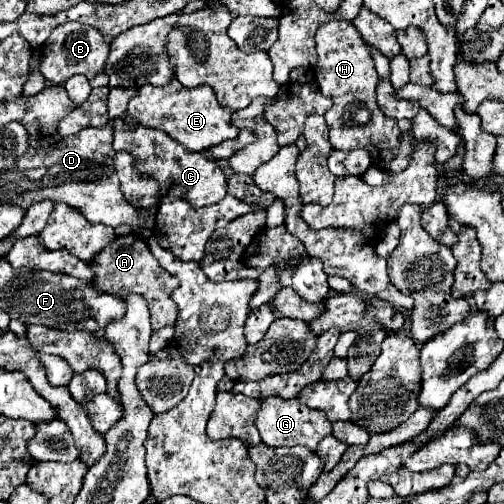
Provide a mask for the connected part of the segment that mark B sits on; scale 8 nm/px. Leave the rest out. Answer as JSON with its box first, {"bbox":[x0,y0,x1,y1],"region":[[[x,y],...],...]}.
{"bbox":[39,23,109,87],"region":[[[63,23],[59,27],[59,33],[55,33],[51,37],[51,43],[53,45],[45,45],[43,47],[43,53],[41,53],[41,63],[39,63],[39,71],[41,75],[59,85],[59,83],[65,83],[69,77],[81,73],[89,79],[89,83],[93,87],[105,87],[109,77],[105,73],[105,61],[107,61],[107,55],[109,55],[109,39],[103,37],[95,27],[91,25],[83,25],[83,23]]]}

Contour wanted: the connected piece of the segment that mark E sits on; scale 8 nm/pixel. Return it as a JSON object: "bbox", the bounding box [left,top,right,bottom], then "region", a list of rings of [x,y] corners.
{"bbox":[127,81,239,151],"region":[[[169,81],[167,85],[141,85],[127,105],[127,113],[137,119],[143,127],[153,127],[165,131],[171,139],[181,143],[187,151],[205,151],[219,145],[225,139],[239,135],[239,129],[231,125],[231,109],[223,109],[215,97],[215,91],[207,85],[187,89],[179,81]]]}

